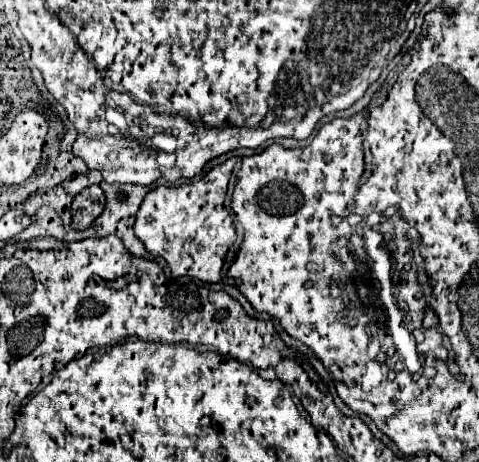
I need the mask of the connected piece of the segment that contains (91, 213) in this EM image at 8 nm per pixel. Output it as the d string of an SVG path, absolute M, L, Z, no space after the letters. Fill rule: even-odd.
M89 186L81 190L71 202L71 226L75 230L85 230L91 222L103 212L105 208L105 194L99 186Z

